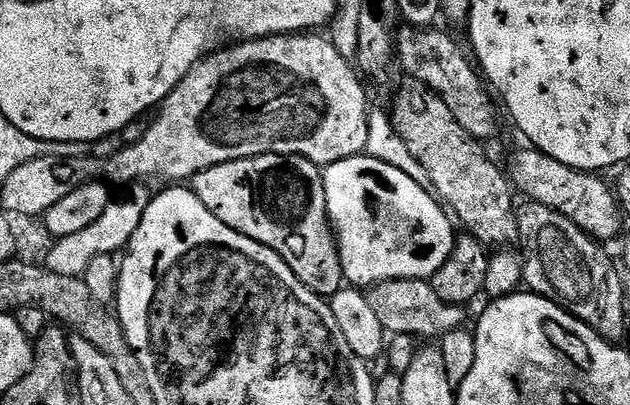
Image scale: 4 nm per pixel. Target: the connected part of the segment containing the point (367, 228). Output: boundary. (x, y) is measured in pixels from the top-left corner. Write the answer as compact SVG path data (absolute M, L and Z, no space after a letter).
M359 156L325 167L322 179L330 221L338 239L342 273L351 287L373 288L405 278L429 280L450 259L456 241L451 215L427 187L416 184L416 180L400 172L400 168L392 168L392 164L384 164L384 160Z

